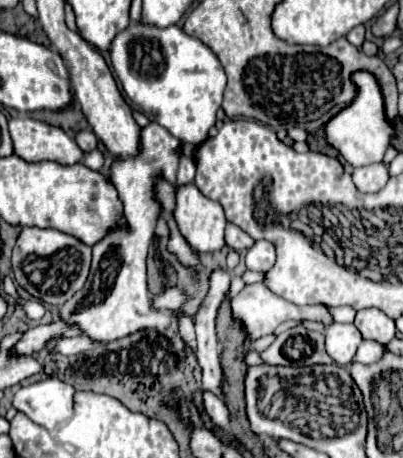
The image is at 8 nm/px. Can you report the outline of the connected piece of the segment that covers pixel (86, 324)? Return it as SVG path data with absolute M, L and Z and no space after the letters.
M151 123L141 131L141 153L137 157L115 161L111 167L111 183L117 187L119 197L123 201L123 211L127 219L127 229L115 229L93 247L93 263L91 273L83 285L69 301L63 303L59 311L59 319L69 327L79 327L81 335L89 337L95 343L113 343L125 339L141 329L157 329L165 331L169 325L169 315L151 309L151 297L147 291L145 277L145 257L153 239L153 227L161 213L153 197L153 185L159 175L167 181L176 183L179 167L179 155L175 149L181 141L177 141L167 129L157 123Z

